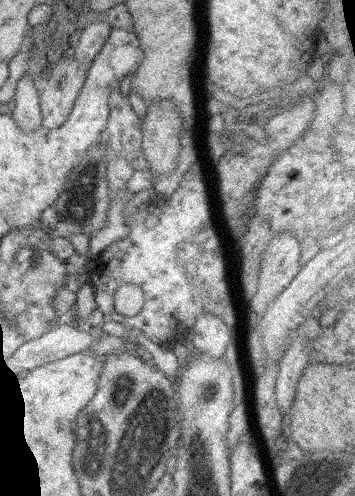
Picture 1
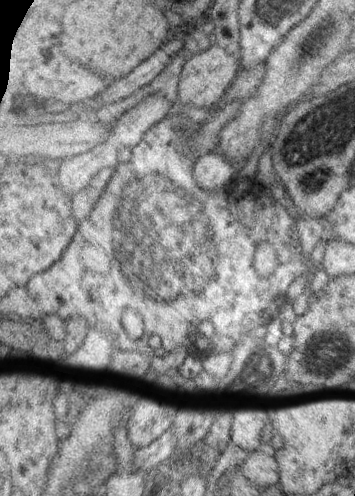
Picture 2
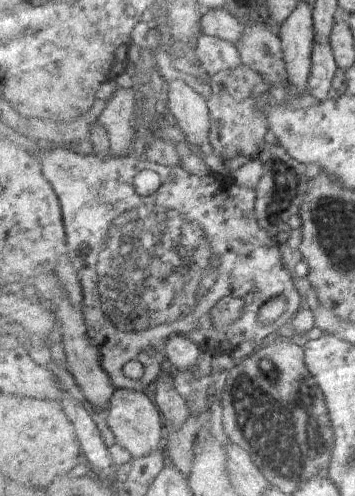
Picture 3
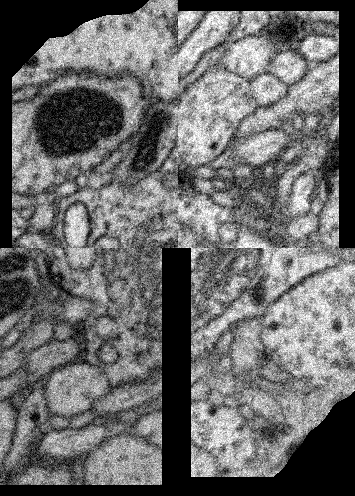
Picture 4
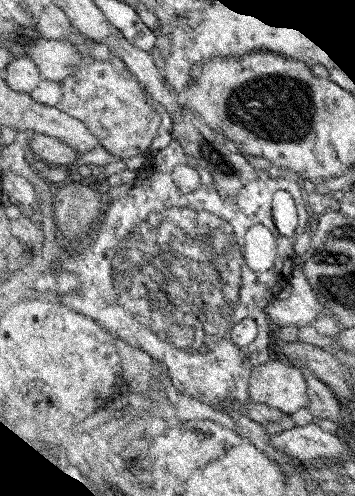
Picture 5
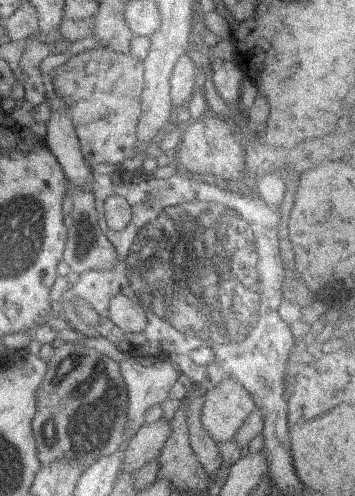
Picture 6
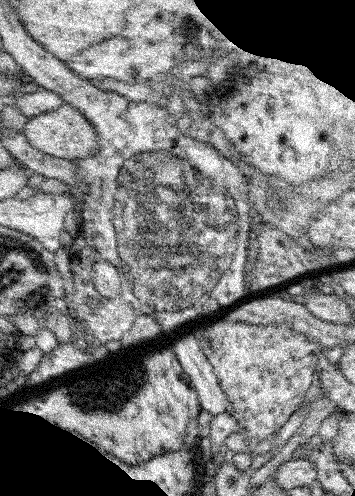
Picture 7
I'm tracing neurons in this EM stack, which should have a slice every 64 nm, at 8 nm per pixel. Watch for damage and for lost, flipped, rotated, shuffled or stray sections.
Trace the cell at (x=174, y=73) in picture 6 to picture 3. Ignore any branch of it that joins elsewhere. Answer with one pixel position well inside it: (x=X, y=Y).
(x=190, y=111)

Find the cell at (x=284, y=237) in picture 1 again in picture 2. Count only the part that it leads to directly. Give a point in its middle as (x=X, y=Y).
(x=72, y=175)

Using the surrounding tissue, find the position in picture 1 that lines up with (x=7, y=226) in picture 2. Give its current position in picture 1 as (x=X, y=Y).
(x=335, y=171)

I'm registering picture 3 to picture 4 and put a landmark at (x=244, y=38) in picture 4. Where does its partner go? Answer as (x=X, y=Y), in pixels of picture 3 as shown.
(x=269, y=31)

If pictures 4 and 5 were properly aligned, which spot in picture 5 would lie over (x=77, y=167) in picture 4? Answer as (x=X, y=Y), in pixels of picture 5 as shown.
(x=276, y=154)

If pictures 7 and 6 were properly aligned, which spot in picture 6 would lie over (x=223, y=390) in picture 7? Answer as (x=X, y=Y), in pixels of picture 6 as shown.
(x=70, y=128)

